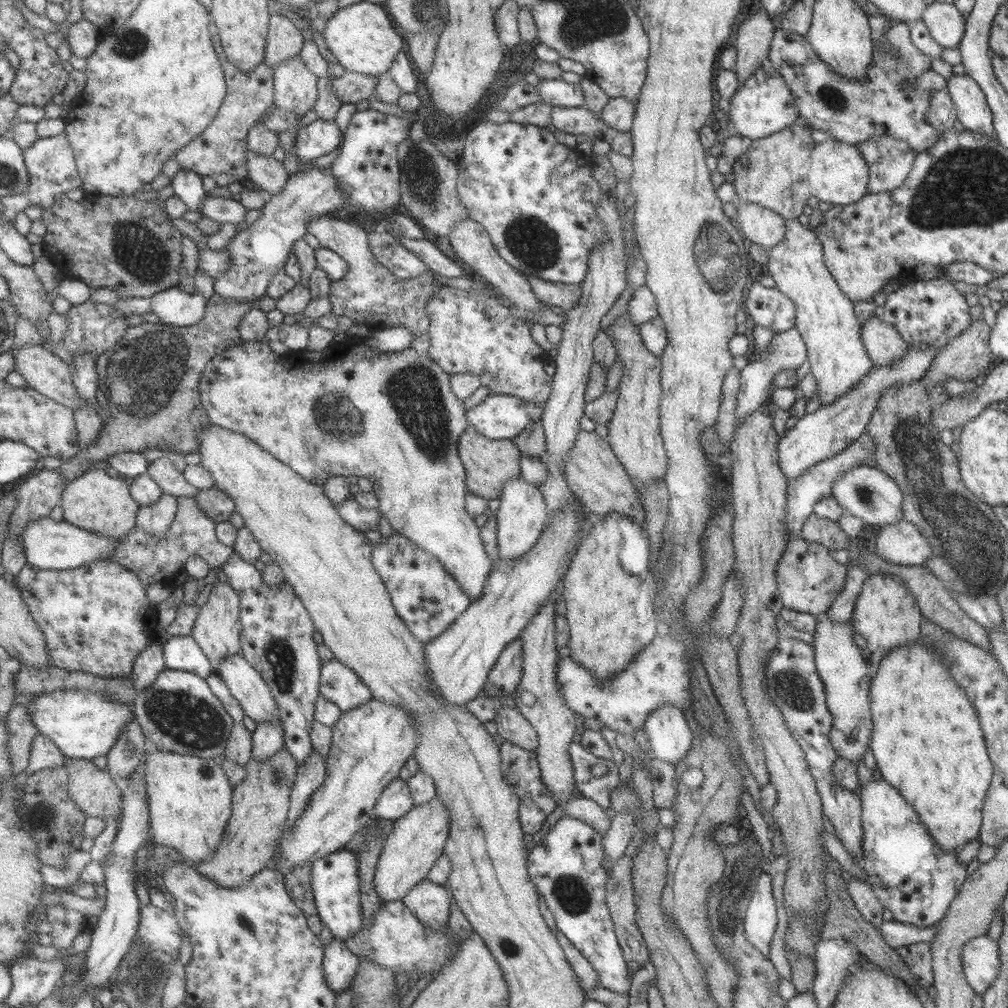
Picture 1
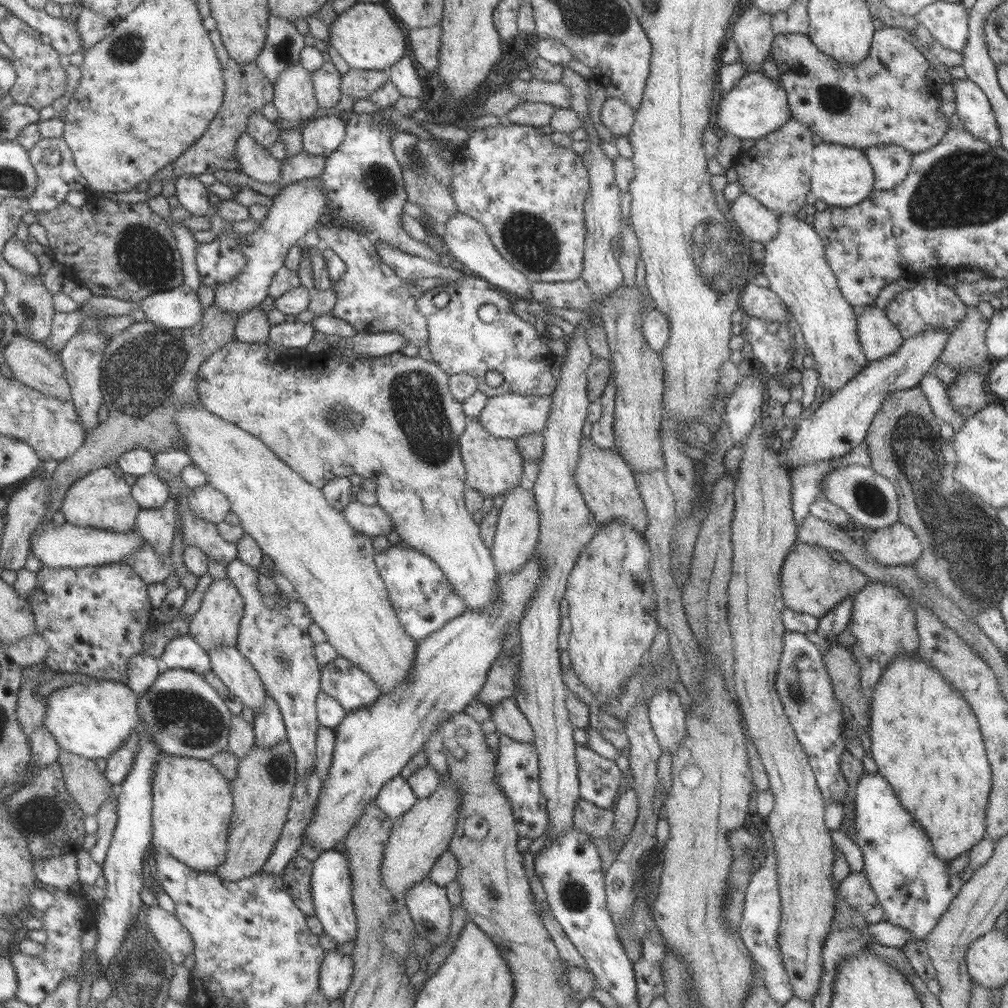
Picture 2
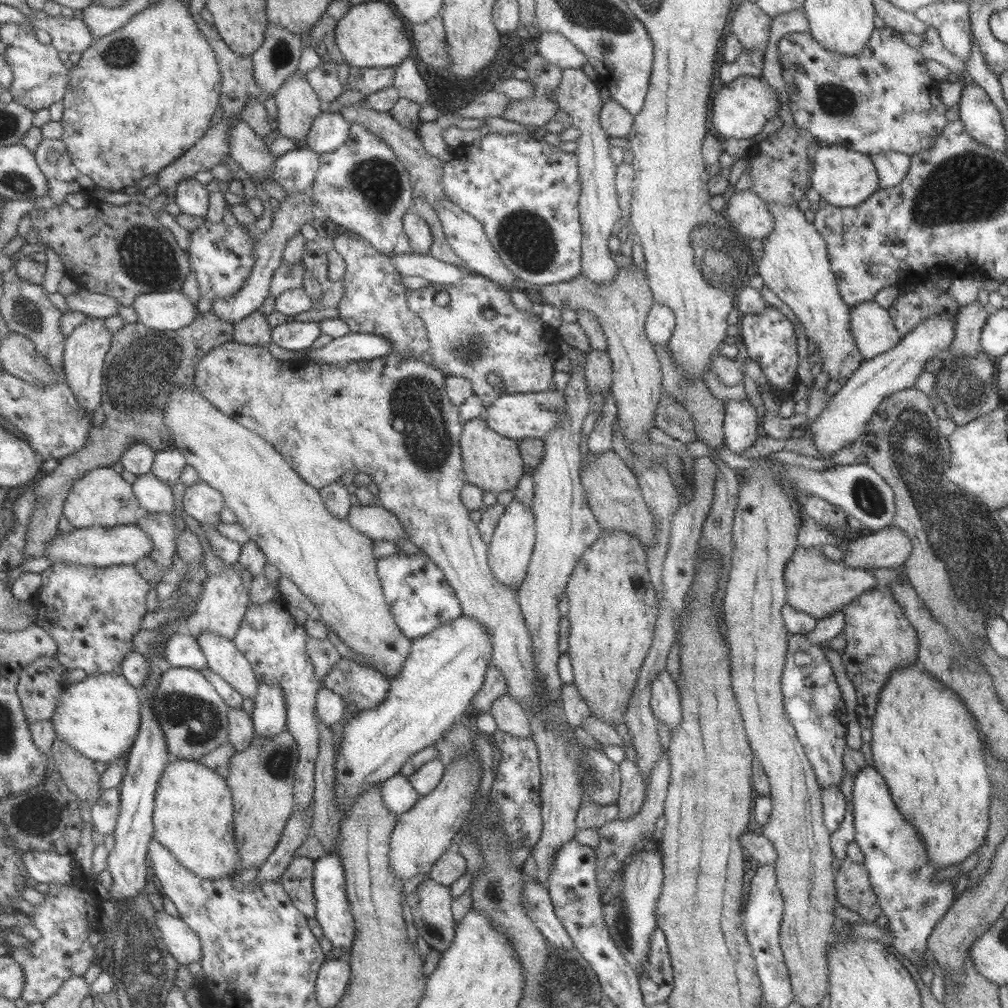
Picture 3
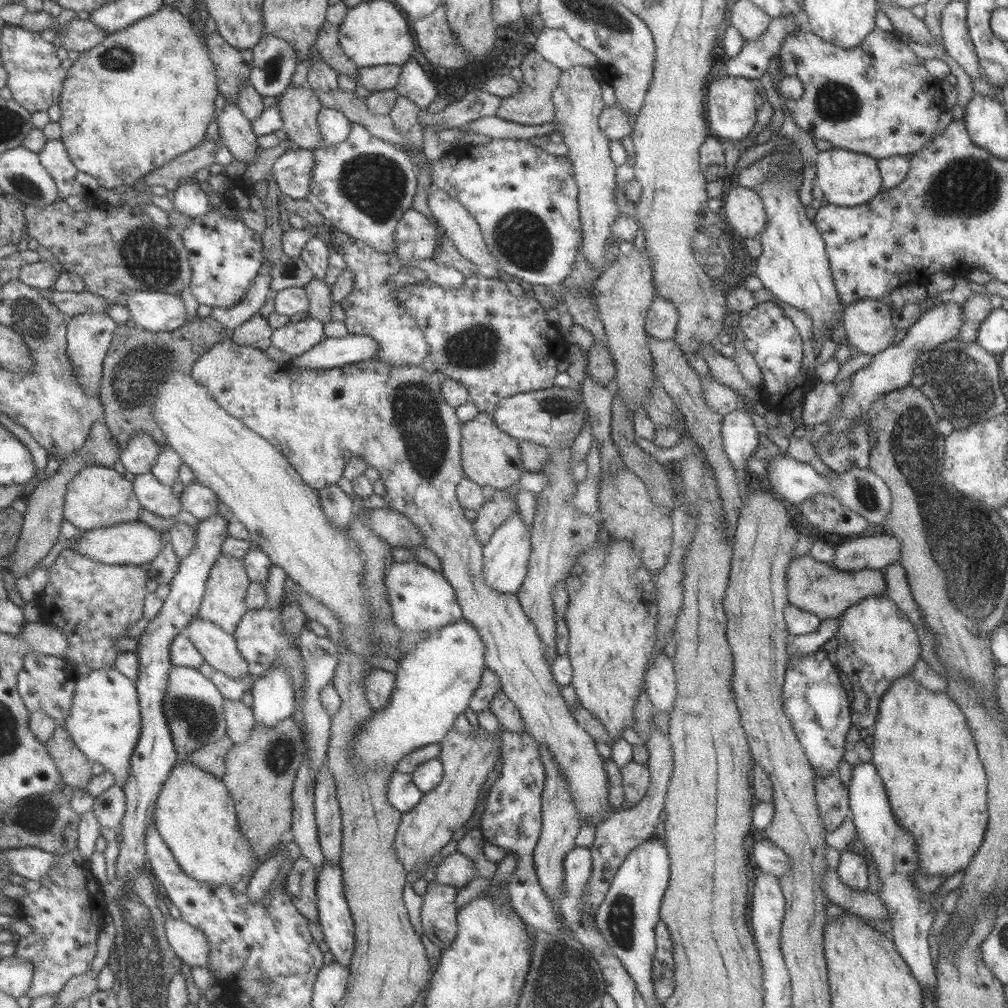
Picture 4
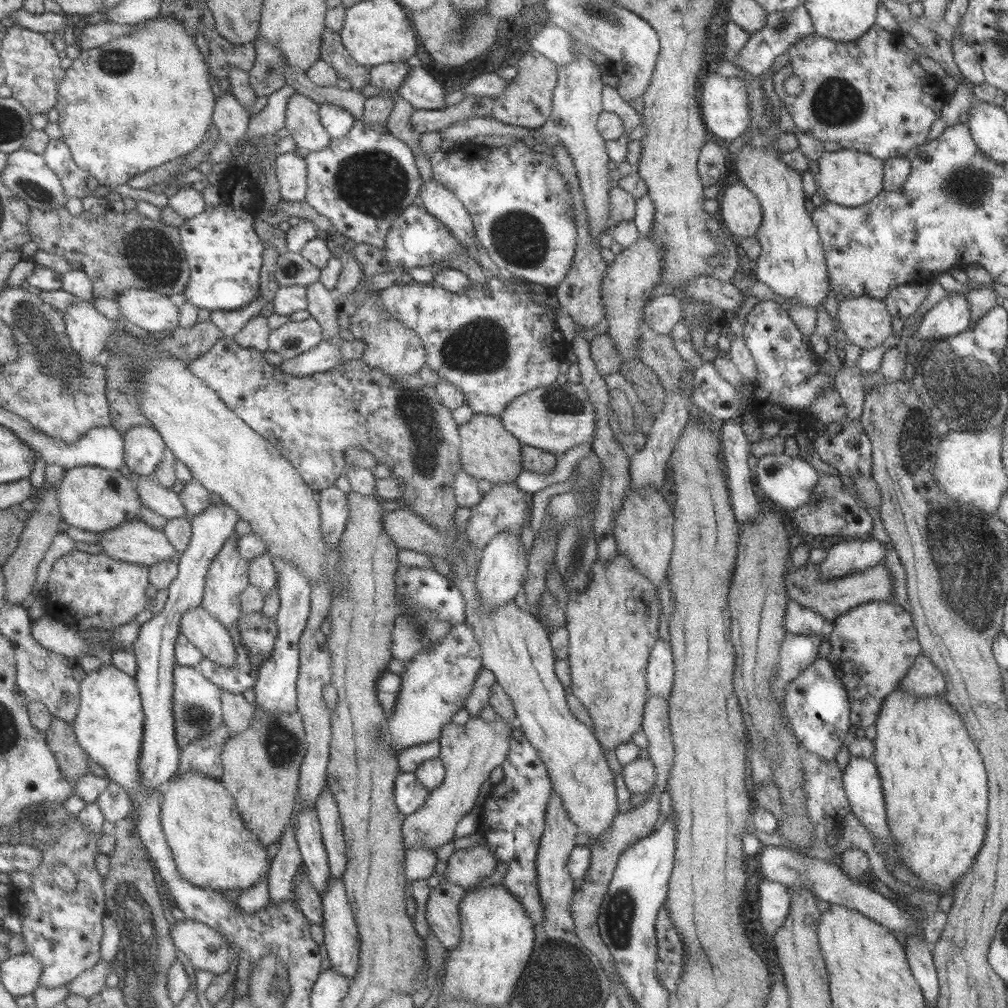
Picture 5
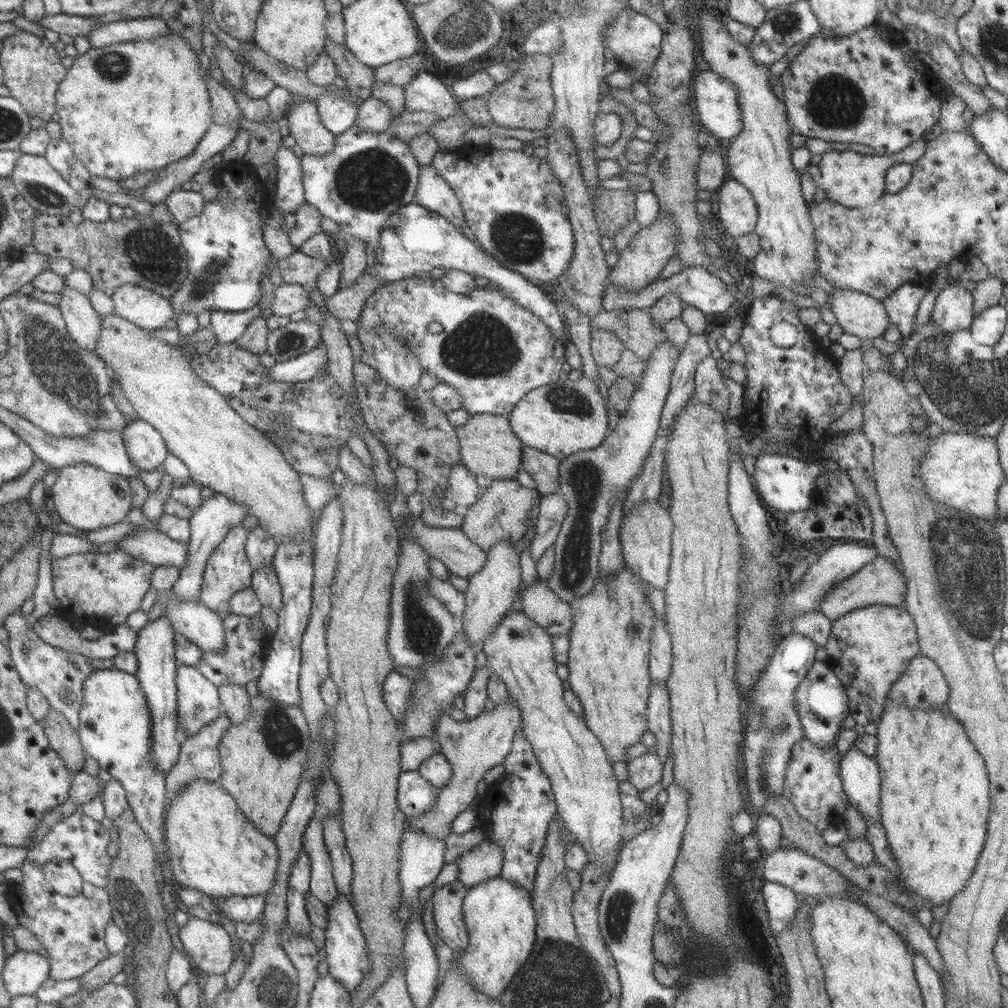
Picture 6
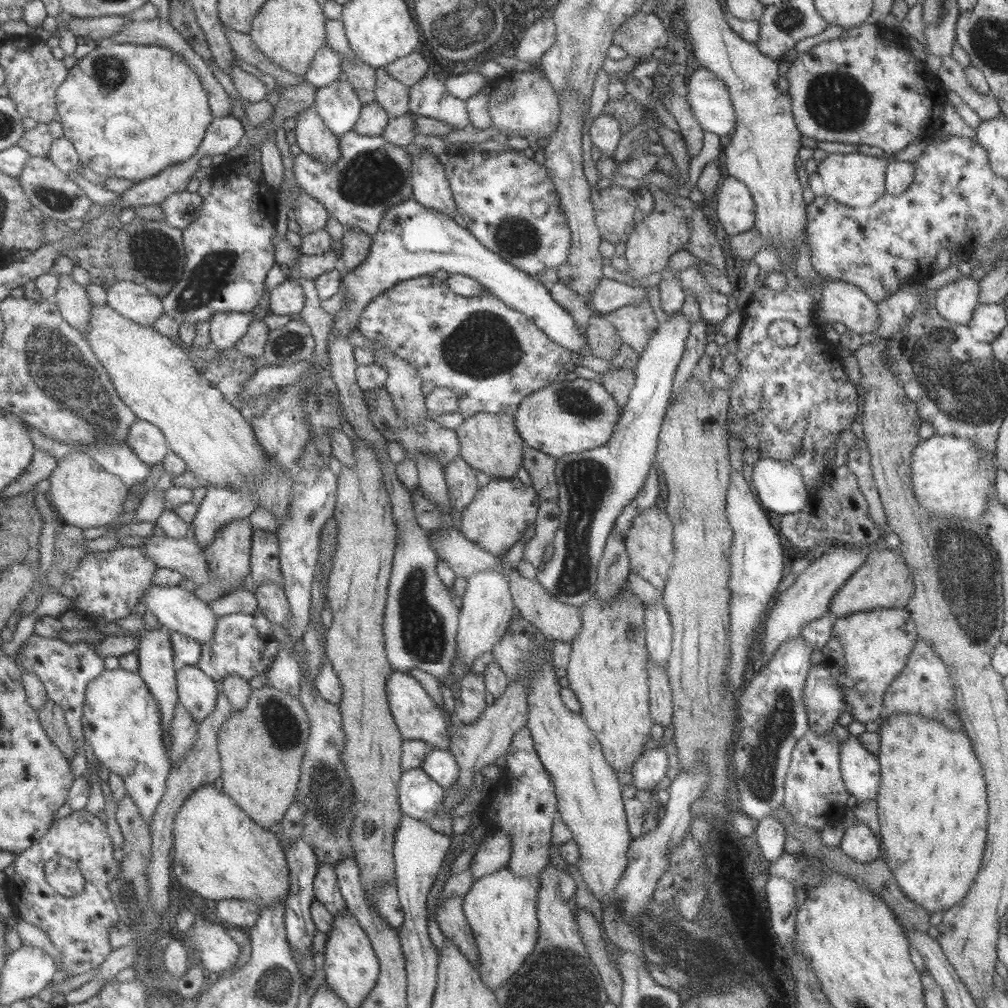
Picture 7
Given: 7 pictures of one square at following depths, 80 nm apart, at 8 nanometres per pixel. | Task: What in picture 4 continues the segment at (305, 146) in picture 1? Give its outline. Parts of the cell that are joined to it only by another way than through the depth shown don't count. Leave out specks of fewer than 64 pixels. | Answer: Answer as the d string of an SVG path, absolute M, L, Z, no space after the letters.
M322 106L317 113L316 121L321 135L319 148L336 146L347 139L351 122L338 110Z

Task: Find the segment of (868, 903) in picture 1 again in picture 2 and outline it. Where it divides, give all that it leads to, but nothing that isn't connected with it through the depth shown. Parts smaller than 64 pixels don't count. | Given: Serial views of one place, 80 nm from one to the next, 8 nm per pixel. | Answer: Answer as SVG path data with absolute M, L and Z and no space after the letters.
M849 872L843 881L837 884L837 894L843 897L869 924L882 919L882 906L872 892L863 872Z

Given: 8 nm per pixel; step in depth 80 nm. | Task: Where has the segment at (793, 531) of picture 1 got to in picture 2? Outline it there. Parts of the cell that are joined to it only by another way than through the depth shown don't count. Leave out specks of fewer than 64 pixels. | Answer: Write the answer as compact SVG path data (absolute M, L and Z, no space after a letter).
M817 461L789 473L792 517L797 528L809 515L808 506L822 496L823 479L833 470L830 461Z

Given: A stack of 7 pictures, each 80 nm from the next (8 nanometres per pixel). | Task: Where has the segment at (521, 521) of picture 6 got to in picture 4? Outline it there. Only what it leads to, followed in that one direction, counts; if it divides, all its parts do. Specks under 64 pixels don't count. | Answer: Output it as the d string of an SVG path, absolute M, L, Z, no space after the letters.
M495 489L491 501L485 501L476 511L476 517L471 520L475 538L482 545L489 542L497 526L517 511L517 508L514 496L511 499L506 490Z

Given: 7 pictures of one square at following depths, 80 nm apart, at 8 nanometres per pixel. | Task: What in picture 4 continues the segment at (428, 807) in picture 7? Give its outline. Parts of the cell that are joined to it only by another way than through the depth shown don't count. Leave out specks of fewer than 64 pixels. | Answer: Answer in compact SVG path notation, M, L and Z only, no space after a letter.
M393 770L385 793L393 809L405 814L419 802L421 795L422 792L413 784L410 774L403 774Z

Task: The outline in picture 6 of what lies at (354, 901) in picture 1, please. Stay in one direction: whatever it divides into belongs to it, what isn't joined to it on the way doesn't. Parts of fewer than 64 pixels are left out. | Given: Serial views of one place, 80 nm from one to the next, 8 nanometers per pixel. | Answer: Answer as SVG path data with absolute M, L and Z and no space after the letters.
M339 893L328 907L326 906L326 927L324 928L325 962L328 966L329 976L336 978L345 988L348 994L360 983L369 968L367 959L367 945L361 934L358 923L359 918L352 909L352 904Z

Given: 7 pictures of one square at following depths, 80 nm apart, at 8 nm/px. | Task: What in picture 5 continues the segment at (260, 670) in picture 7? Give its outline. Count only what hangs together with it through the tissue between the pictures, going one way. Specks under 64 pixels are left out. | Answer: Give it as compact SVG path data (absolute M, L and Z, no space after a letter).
M236 625L230 626L227 630L233 639L232 643L236 650L234 666L231 668L217 666L214 662L203 657L203 660L198 662L195 669L209 682L217 686L220 692L240 694L243 690L247 690L247 688L251 688L254 685L257 668L252 668L249 664L246 648L244 648L244 644L240 642Z

